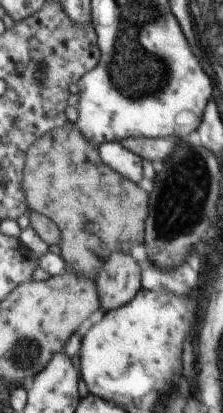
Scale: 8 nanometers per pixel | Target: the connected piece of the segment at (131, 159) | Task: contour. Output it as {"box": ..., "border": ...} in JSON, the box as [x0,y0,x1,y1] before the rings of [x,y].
{"box":[98,142,144,184],"border":[[[104,142],[98,146],[100,157],[121,176],[139,184],[144,178],[142,157],[127,150],[119,142]]]}

